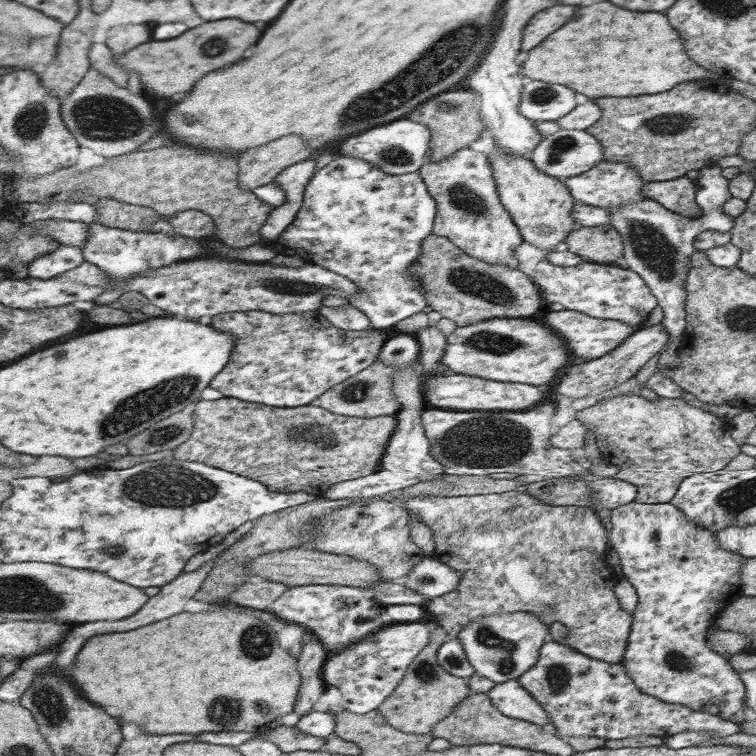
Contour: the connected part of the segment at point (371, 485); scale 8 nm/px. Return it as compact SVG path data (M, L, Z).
M398 333L396 336L386 339L377 357L381 362L396 368L393 376L393 391L397 395L397 400L401 402L401 406L398 412L393 415L398 419L398 426L389 440L386 454L382 457L383 464L378 471L368 474L367 477L331 485L325 493L321 494L322 498L341 500L342 498L378 496L401 490L401 488L417 484L418 482L430 481L444 474L443 467L432 456L429 456L428 440L424 435L421 424L420 414L428 406L425 406L419 393L422 381L421 374L417 368L419 355L420 346L418 340L411 333Z

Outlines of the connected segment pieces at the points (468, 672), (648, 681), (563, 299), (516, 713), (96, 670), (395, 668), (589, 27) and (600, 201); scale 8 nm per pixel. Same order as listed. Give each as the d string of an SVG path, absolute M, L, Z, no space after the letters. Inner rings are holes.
M459 639L442 642L437 648L436 662L445 672L453 677L467 679L475 674L474 668L470 666L469 660L462 648L462 642Z
M634 500L611 509L609 548L617 554L619 577L627 580L637 592L634 624L630 629L626 653L619 663L642 691L663 702L685 705L697 712L716 714L733 723L744 719L745 684L732 670L726 658L711 651L704 641L710 622L741 593L743 561L739 554L721 550L714 536L701 527L695 527L678 507L669 503L647 504Z
M545 260L535 264L530 276L534 279L545 305L555 311L573 310L592 318L627 323L634 331L643 326L649 313L658 305L650 287L635 271L620 264L602 265L584 261L577 266L555 266Z
M516 680L495 683L486 694L504 715L539 725L552 732L549 715L542 705Z
M221 603L220 609L211 612L183 612L179 616L173 616L171 620L163 620L163 622L155 622L149 624L145 628L139 630L131 630L131 632L123 632L123 634L105 634L105 636L97 636L91 638L91 642L87 642L87 646L81 650L79 654L79 662L73 668L73 676L77 678L79 686L85 690L87 698L105 706L111 714L115 712L115 708L121 710L121 720L123 722L137 722L141 726L147 728L147 732L151 735L165 734L199 734L202 732L255 732L253 728L262 728L263 724L271 724L271 720L253 720L253 718L276 718L279 719L284 714L289 714L294 709L293 704L297 704L297 688L299 686L299 671L295 668L295 658L291 658L283 648L279 648L279 643L275 640L275 632L259 618L249 616L249 614L234 612L231 604ZM149 666L153 666L155 670L151 672L159 672L165 676L147 676Z
M399 623L385 626L361 641L354 642L341 654L327 657L322 664L321 677L326 686L335 686L341 693L341 706L357 714L375 710L388 694L394 692L406 669L428 643L435 623Z
M609 2L579 8L579 14L563 30L555 30L543 46L527 52L523 71L531 81L563 84L587 98L657 94L687 80L721 80L716 73L695 66L685 56L677 32L667 24L663 14L629 12Z
M601 160L593 168L583 173L571 176L563 181L570 191L574 203L586 204L600 209L619 208L642 201L645 195L641 193L646 186L645 181L635 168L625 162L604 162Z

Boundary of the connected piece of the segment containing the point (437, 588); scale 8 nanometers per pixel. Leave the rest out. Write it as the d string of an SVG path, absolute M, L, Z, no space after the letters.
M425 557L411 568L400 583L403 587L432 599L457 590L462 576L454 567L432 557Z

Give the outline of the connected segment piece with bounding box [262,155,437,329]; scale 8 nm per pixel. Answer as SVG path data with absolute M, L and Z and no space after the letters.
M339 156L331 160L329 164L322 166L321 169L314 172L311 179L305 185L302 203L300 209L296 212L294 219L285 227L285 230L272 240L263 240L262 244L273 247L278 254L285 256L298 256L305 263L316 264L326 268L339 276L350 280L360 291L351 293L348 296L348 302L360 312L363 312L369 318L369 329L382 329L387 326L393 326L396 322L411 317L413 314L422 312L428 304L425 297L425 290L422 290L422 282L418 280L417 274L410 274L411 264L421 256L421 242L429 236L431 224L434 224L433 216L437 216L437 203L433 202L434 197L429 198L430 193L425 192L426 183L423 182L422 176L416 172L399 175L389 175L387 172L379 170L377 166L371 166L371 163L365 162L361 158L351 158L349 156Z

